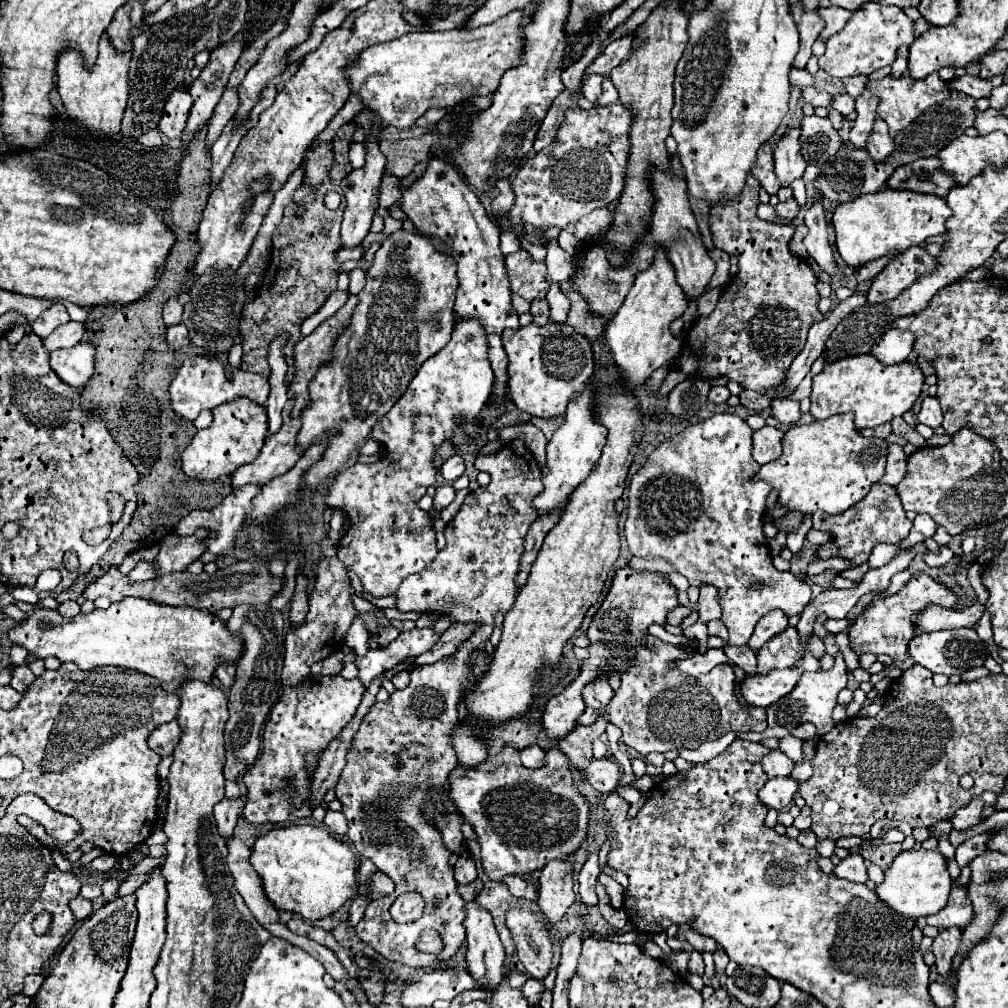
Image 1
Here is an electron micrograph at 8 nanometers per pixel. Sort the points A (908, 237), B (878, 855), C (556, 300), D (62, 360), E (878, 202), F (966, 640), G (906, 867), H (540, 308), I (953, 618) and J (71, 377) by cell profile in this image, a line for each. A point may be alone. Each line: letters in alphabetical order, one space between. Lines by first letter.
A E
B
C
D J
F
G
H
I

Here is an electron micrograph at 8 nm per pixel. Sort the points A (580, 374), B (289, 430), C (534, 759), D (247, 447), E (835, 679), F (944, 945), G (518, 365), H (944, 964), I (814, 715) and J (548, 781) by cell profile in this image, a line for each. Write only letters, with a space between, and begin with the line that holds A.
A G
B
C
D
E I
F H
J

